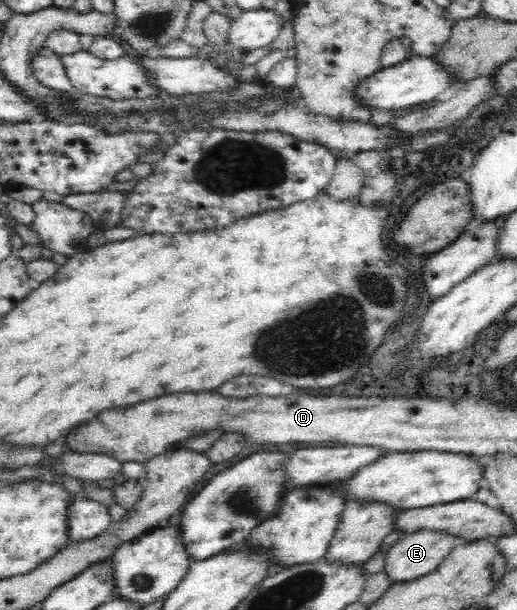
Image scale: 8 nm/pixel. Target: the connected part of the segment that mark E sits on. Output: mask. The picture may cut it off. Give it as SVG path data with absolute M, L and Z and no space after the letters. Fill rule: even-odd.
M422 529L405 533L385 553L384 569L392 582L408 582L430 574L439 564L442 564L454 547L459 543L457 538L446 531Z

